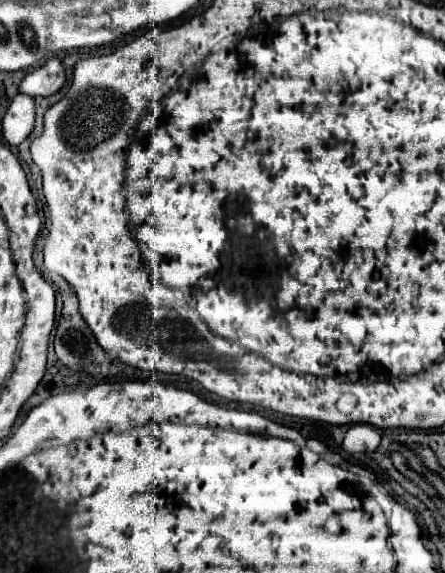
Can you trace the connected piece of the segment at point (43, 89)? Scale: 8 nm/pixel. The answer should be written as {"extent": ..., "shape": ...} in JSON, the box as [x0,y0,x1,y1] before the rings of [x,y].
{"extent":[20,58,66,98],"shape":[[[50,58],[44,66],[32,70],[26,74],[26,78],[20,84],[20,92],[36,98],[36,96],[50,96],[58,92],[66,82],[64,66],[60,58]]]}

